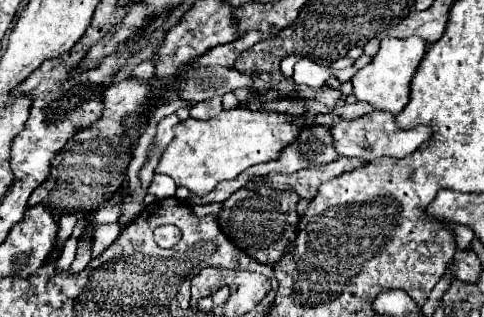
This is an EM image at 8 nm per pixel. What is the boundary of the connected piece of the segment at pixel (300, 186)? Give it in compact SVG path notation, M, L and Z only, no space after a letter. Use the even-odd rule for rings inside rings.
M339 157L337 161L327 163L327 165L315 165L291 175L265 175L263 179L273 183L275 189L295 189L303 199L313 199L321 183L331 181L343 175L345 171L353 171L361 167L361 163L365 161L359 161L355 157Z

